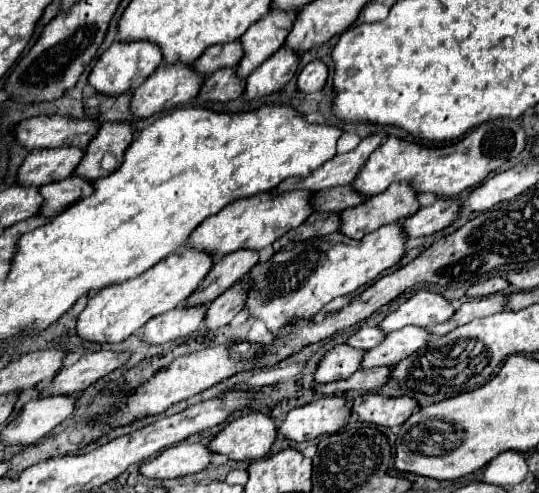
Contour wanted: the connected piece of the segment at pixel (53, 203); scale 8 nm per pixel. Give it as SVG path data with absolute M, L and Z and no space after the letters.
M70 175L62 181L54 181L54 183L40 187L40 193L44 197L40 215L52 217L52 215L58 215L60 211L64 211L68 205L76 203L78 199L92 195L94 187L92 187L92 181L82 179L78 175Z

